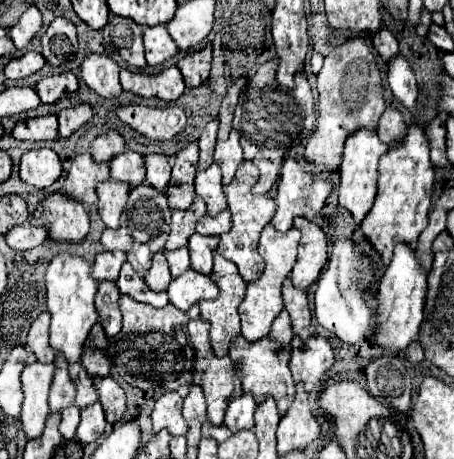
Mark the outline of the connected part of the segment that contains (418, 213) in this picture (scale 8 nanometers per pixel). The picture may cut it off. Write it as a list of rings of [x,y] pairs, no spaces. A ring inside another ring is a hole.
[[[408,126],[406,142],[396,148],[388,150],[386,156],[380,160],[380,178],[378,178],[378,194],[372,210],[362,220],[360,230],[364,238],[376,248],[380,256],[381,267],[385,269],[392,260],[392,250],[396,244],[406,244],[410,248],[416,246],[420,232],[428,224],[428,210],[430,210],[430,196],[434,184],[434,168],[428,156],[428,142],[424,136],[422,126]]]

